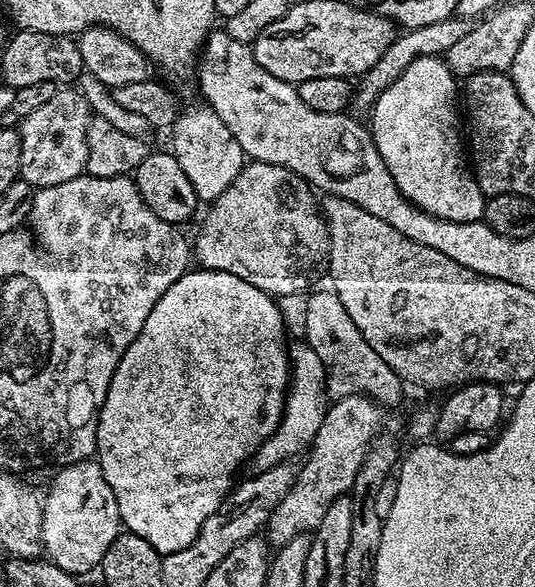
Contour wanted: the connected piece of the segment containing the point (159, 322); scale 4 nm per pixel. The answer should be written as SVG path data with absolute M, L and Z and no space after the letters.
M209 267L203 271L186 271L179 275L177 279L174 279L172 285L168 285L168 289L164 289L164 293L160 293L160 301L156 301L156 305L152 305L152 309L148 309L148 317L144 317L144 321L140 321L140 329L136 329L136 337L132 337L132 341L128 341L126 352L122 355L120 365L116 369L116 381L112 381L112 389L108 389L108 397L104 400L104 409L100 409L100 425L92 449L98 454L100 469L108 481L115 516L119 520L122 518L121 522L125 526L136 529L136 533L140 533L140 537L144 537L144 541L148 541L148 545L152 545L152 549L156 549L160 553L176 549L176 545L184 545L184 541L188 541L188 537L192 537L192 533L196 533L196 529L200 529L200 525L204 525L204 521L208 521L208 517L212 517L220 509L224 509L226 502L233 499L248 482L246 462L254 458L269 443L270 439L274 435L276 437L282 427L285 426L286 407L284 399L282 403L282 347L278 344L278 323L274 320L274 303L270 298L272 298L271 292L261 283L249 279L244 273L233 271L227 267Z

